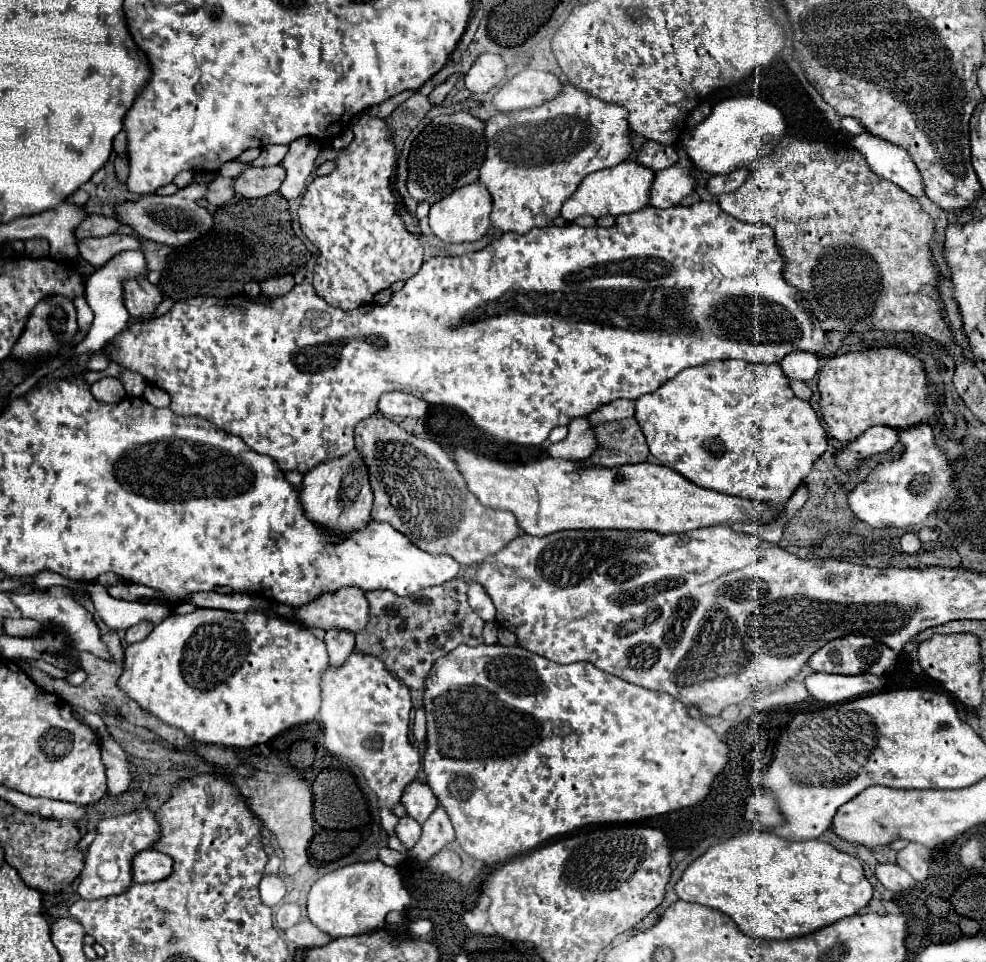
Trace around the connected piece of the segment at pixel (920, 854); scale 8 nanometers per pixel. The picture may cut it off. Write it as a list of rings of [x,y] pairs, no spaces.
[[[908,844],[904,850],[898,852],[896,862],[904,870],[908,870],[914,880],[922,882],[928,878],[928,858],[930,858],[928,848],[920,846],[920,844]]]

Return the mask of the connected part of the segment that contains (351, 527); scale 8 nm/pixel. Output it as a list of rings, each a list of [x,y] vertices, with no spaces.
[[[356,448],[350,454],[322,462],[314,470],[310,470],[304,476],[300,494],[306,516],[310,516],[312,522],[330,528],[334,532],[350,534],[360,530],[360,526],[364,526],[364,522],[370,520],[372,490],[368,480],[368,466]]]

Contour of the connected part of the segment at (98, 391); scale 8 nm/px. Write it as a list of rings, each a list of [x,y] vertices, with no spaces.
[[[100,378],[100,380],[96,380],[96,382],[90,386],[90,390],[92,390],[92,394],[94,394],[96,400],[110,402],[110,404],[120,402],[120,398],[126,396],[122,382],[116,380],[116,378]]]

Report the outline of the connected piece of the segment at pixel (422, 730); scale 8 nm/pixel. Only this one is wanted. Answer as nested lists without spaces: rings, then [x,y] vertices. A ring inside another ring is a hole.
[[[422,708],[416,712],[414,726],[412,726],[412,736],[414,736],[414,744],[420,744],[426,736],[426,716],[424,716]]]

